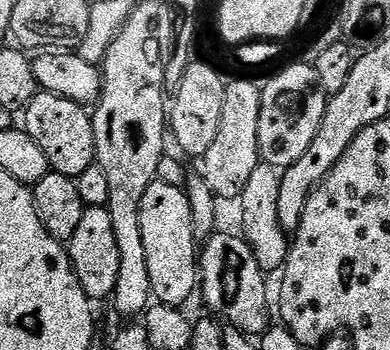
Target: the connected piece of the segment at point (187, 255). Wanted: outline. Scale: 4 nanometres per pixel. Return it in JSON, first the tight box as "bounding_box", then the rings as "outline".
{"bounding_box":[140,181,198,307],"outline":[[[159,181],[151,183],[146,193],[142,193],[140,224],[142,246],[146,248],[146,269],[150,269],[150,285],[155,302],[164,303],[167,307],[184,305],[184,302],[198,291],[198,241],[194,237],[187,190],[184,187],[166,185]]]}

